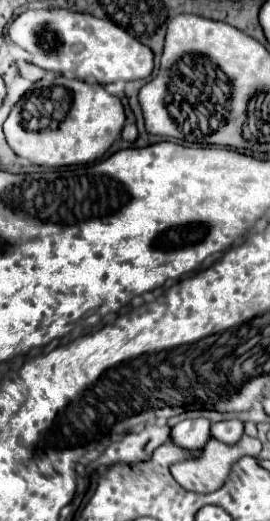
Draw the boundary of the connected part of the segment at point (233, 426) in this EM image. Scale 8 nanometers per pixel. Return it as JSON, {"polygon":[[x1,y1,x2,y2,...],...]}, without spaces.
{"polygon":[[232,419,232,421,220,421,220,423,212,423,210,427,210,433,212,437,216,437,218,441,226,443,226,445,234,445,240,441,242,437,242,431,244,429,244,423,238,421,238,419]]}

